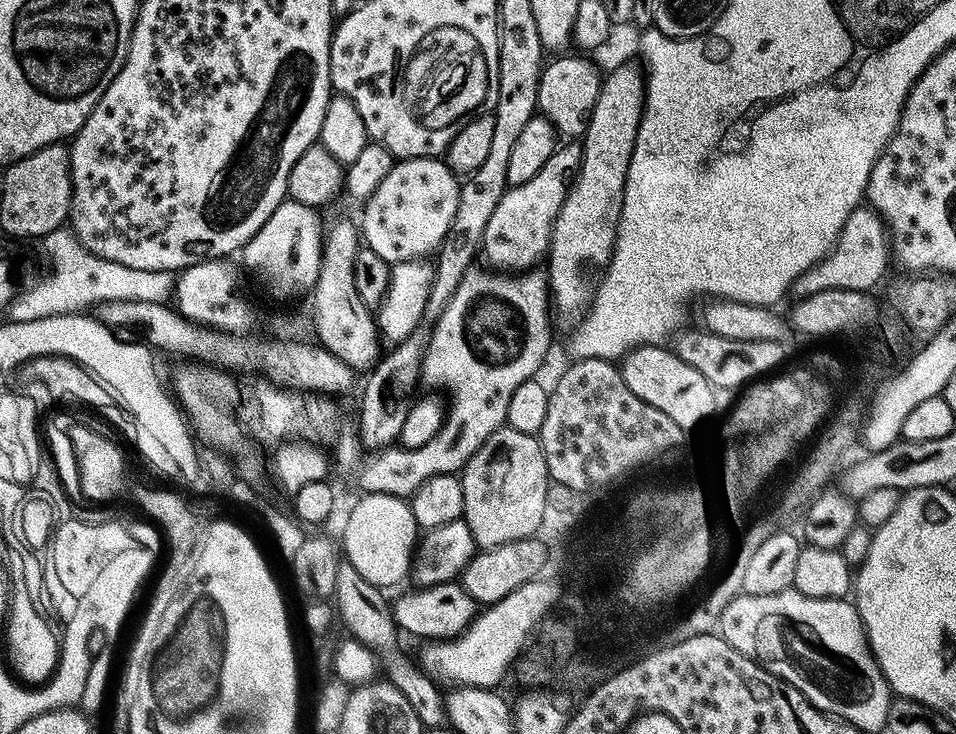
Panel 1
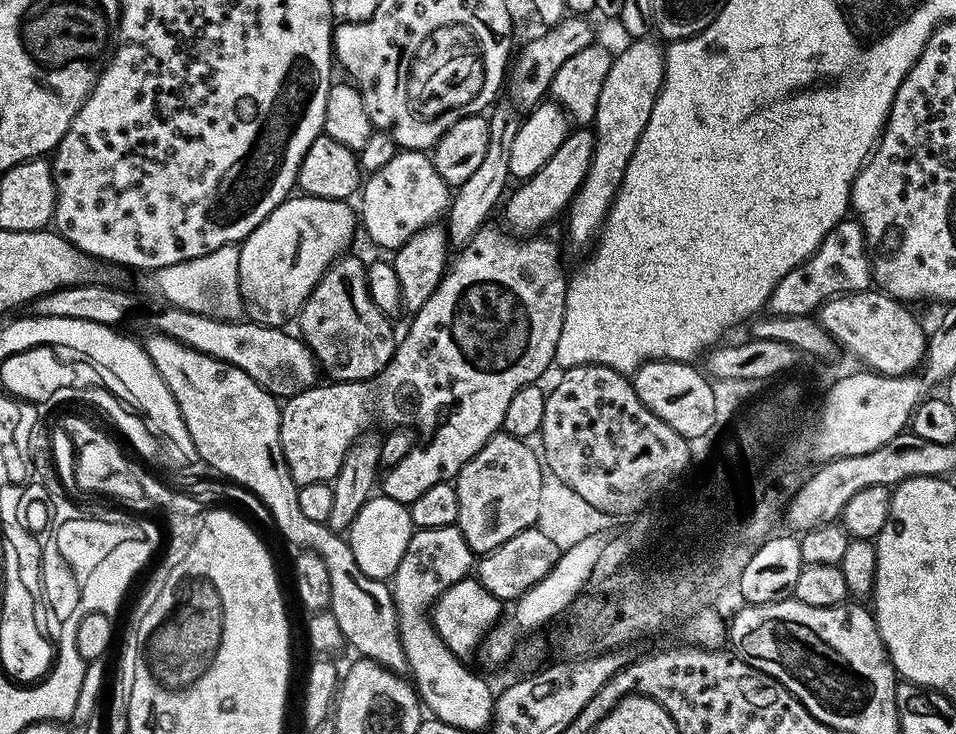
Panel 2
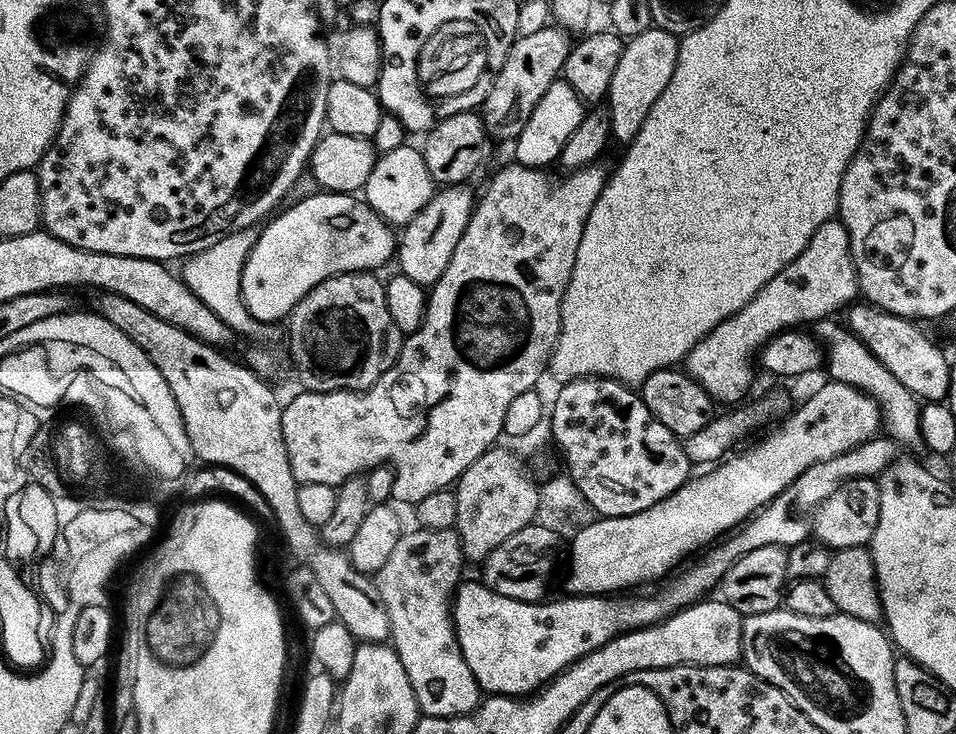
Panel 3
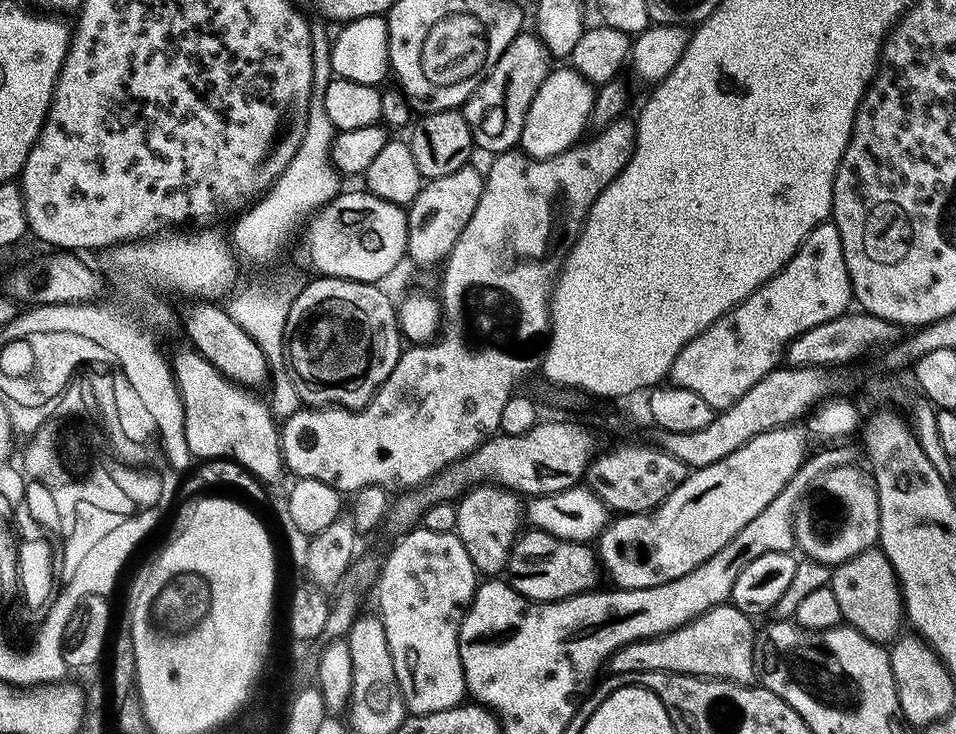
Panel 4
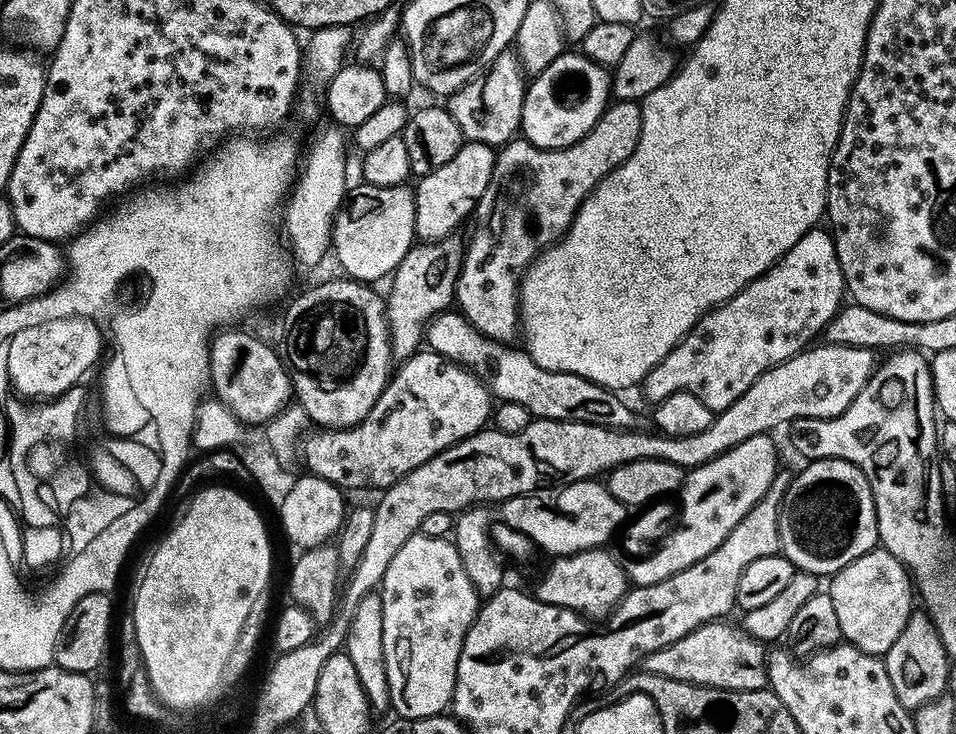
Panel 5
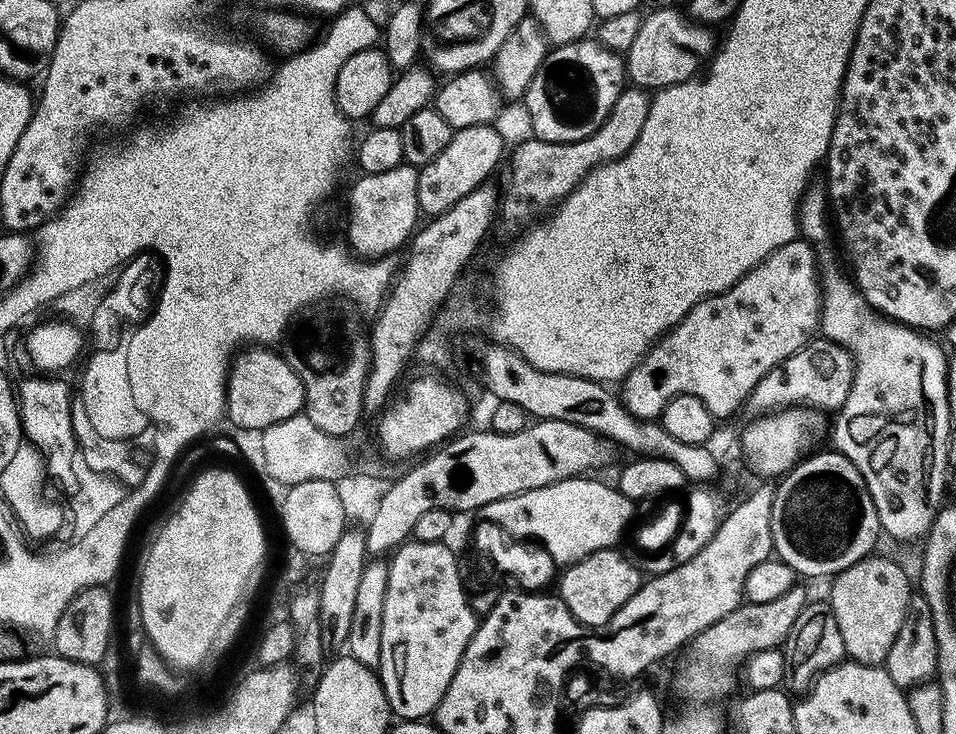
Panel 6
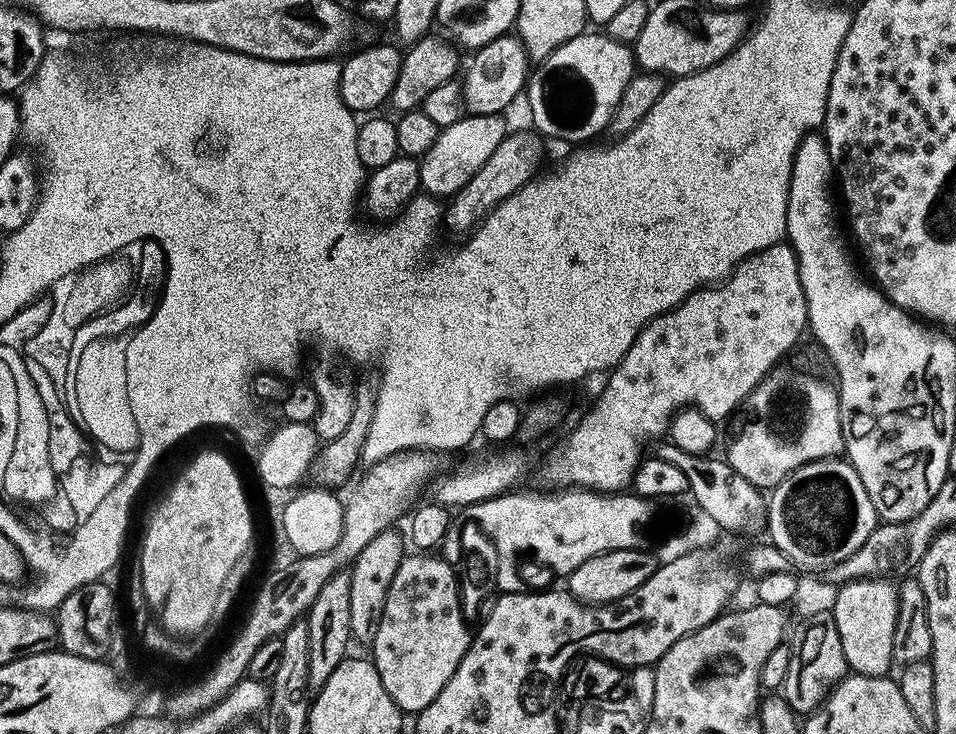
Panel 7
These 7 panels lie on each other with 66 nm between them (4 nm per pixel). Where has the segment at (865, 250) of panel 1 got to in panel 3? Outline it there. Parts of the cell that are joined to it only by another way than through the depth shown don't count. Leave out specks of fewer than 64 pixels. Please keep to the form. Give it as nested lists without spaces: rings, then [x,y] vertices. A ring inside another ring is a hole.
[[[833,218],[831,220],[827,220],[825,224],[822,226],[818,226],[818,230],[815,234],[810,238],[810,242],[806,247],[804,247],[798,255],[792,259],[791,262],[782,269],[780,273],[777,274],[774,278],[770,278],[770,282],[766,282],[766,286],[760,289],[760,293],[755,296],[755,298],[746,305],[743,310],[740,312],[736,312],[732,316],[728,316],[721,322],[716,325],[712,331],[706,333],[704,337],[700,339],[700,341],[693,346],[692,349],[687,354],[686,357],[686,372],[688,376],[690,376],[696,383],[700,384],[701,387],[708,392],[708,395],[712,397],[713,401],[719,402],[720,400],[724,404],[728,404],[731,400],[736,400],[740,395],[743,394],[744,391],[747,390],[748,387],[752,384],[752,364],[754,368],[754,357],[759,353],[760,349],[764,347],[765,344],[768,343],[769,340],[772,339],[773,336],[778,332],[783,332],[785,330],[791,329],[792,327],[798,326],[802,320],[806,320],[806,322],[813,322],[816,320],[822,320],[826,317],[829,317],[832,313],[830,313],[836,306],[840,305],[842,302],[848,300],[847,302],[852,302],[857,299],[858,296],[858,285],[856,283],[856,273],[852,266],[852,251],[850,250],[850,238],[848,237],[848,228],[839,218]]]

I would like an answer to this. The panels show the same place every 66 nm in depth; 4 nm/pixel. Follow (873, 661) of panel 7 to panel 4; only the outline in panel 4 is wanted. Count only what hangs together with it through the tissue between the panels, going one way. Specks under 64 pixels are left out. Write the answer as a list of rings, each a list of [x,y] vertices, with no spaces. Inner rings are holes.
[[[869,550],[850,558],[844,564],[835,565],[831,573],[830,587],[834,598],[838,598],[845,625],[857,628],[863,636],[882,645],[887,645],[899,637],[896,635],[899,634],[900,627],[905,627],[906,624],[904,597],[896,572],[883,552]]]

